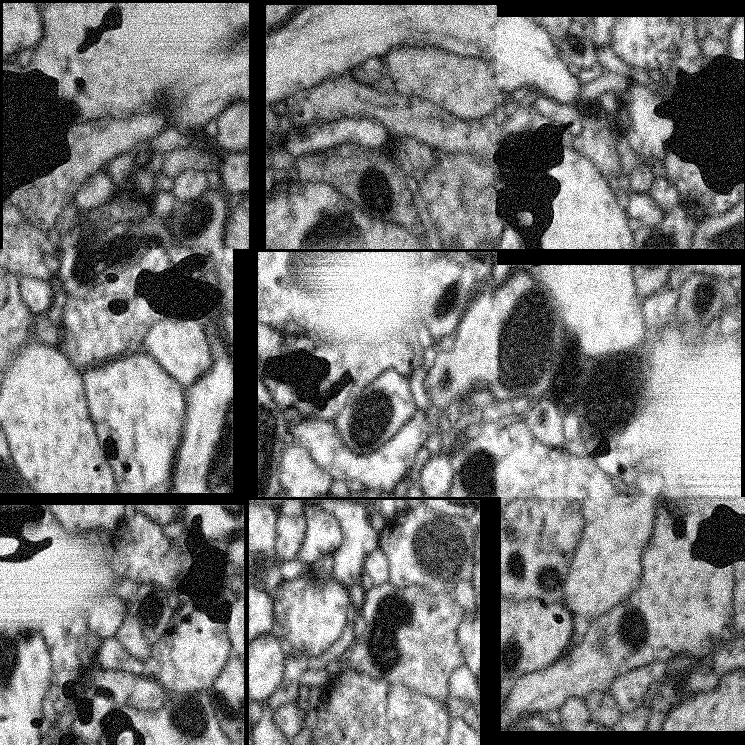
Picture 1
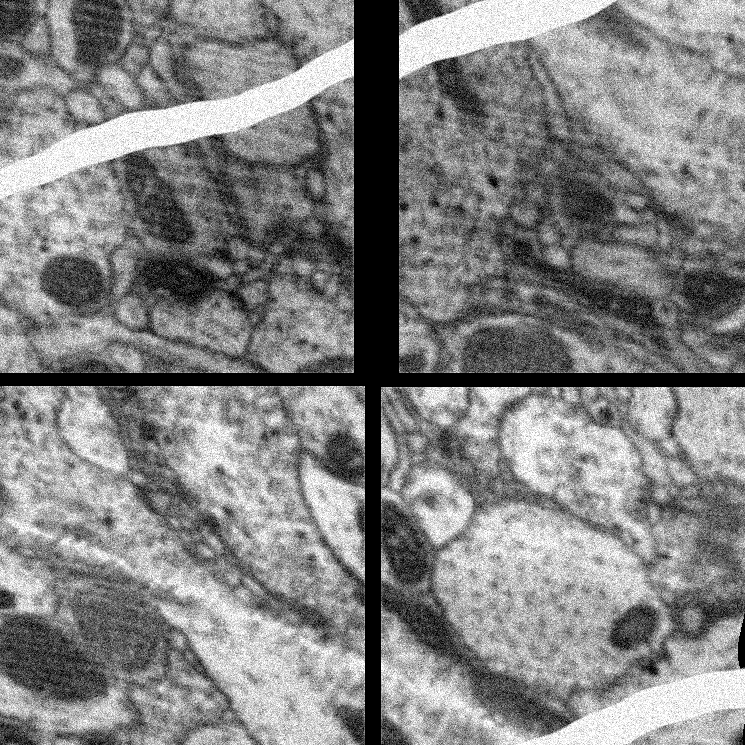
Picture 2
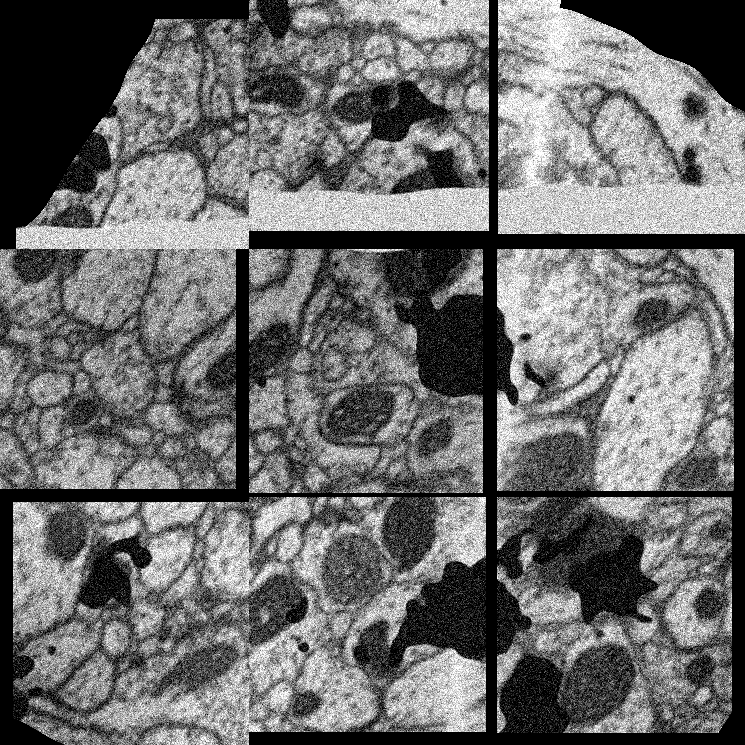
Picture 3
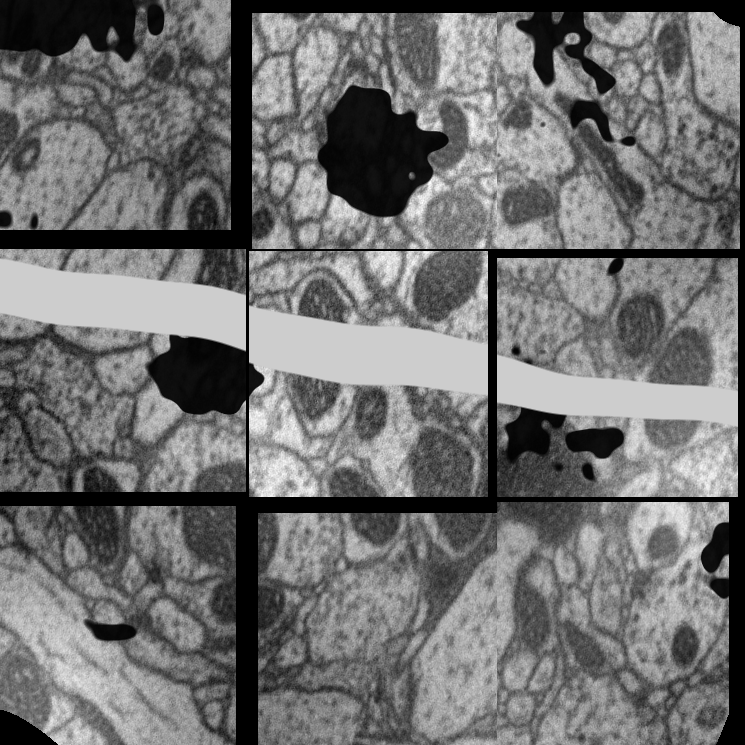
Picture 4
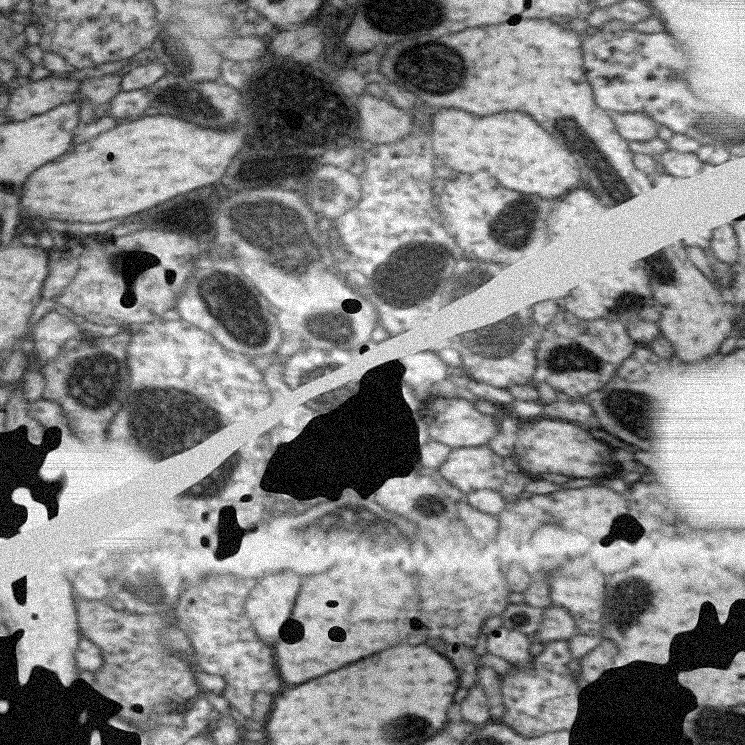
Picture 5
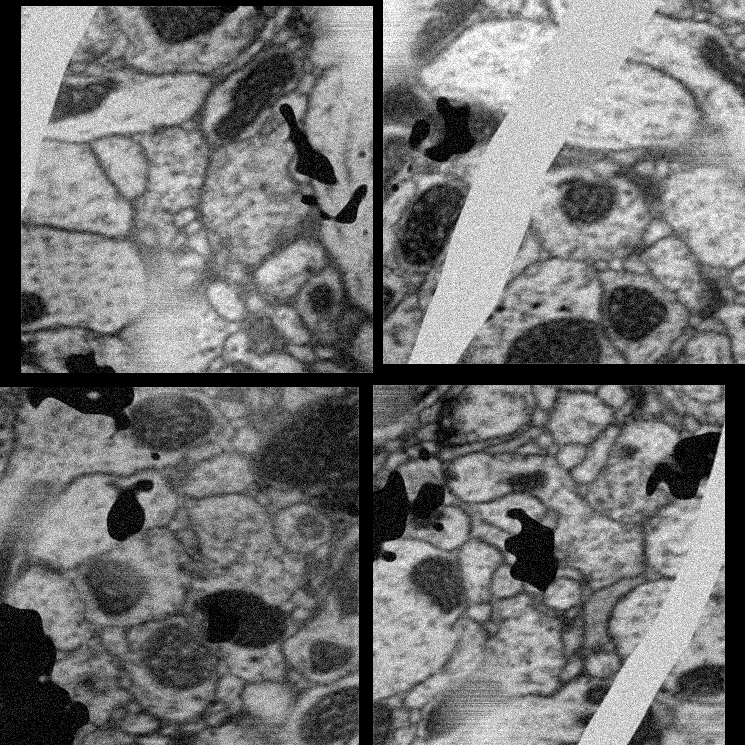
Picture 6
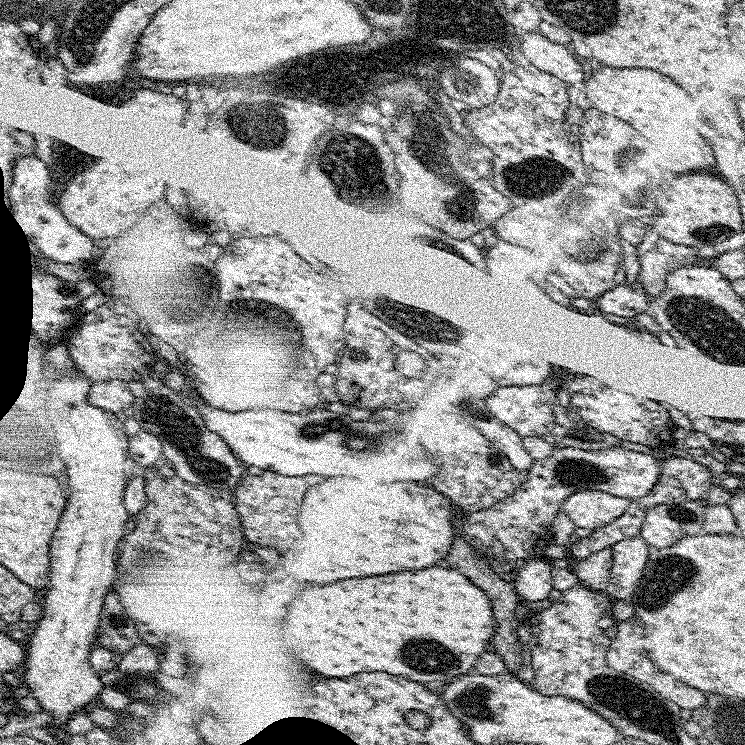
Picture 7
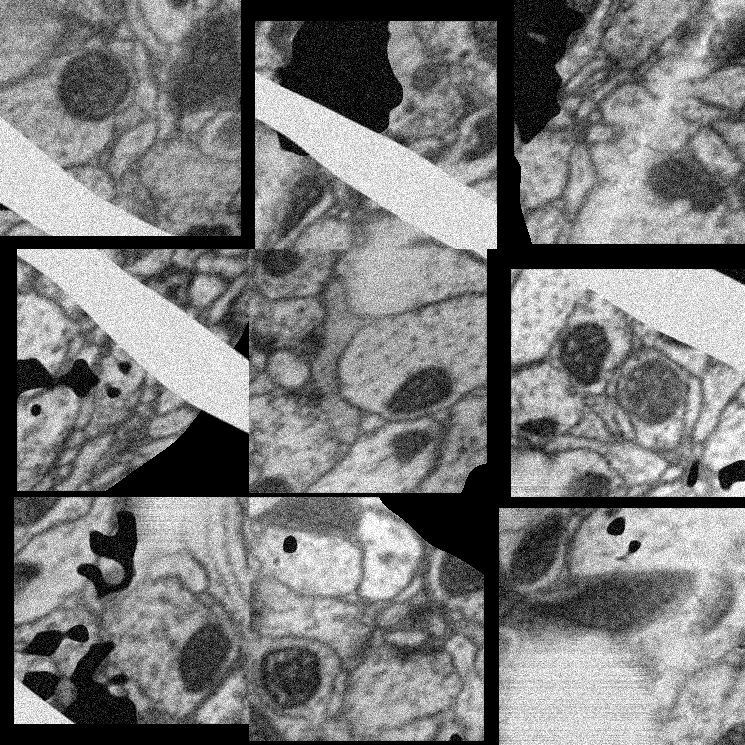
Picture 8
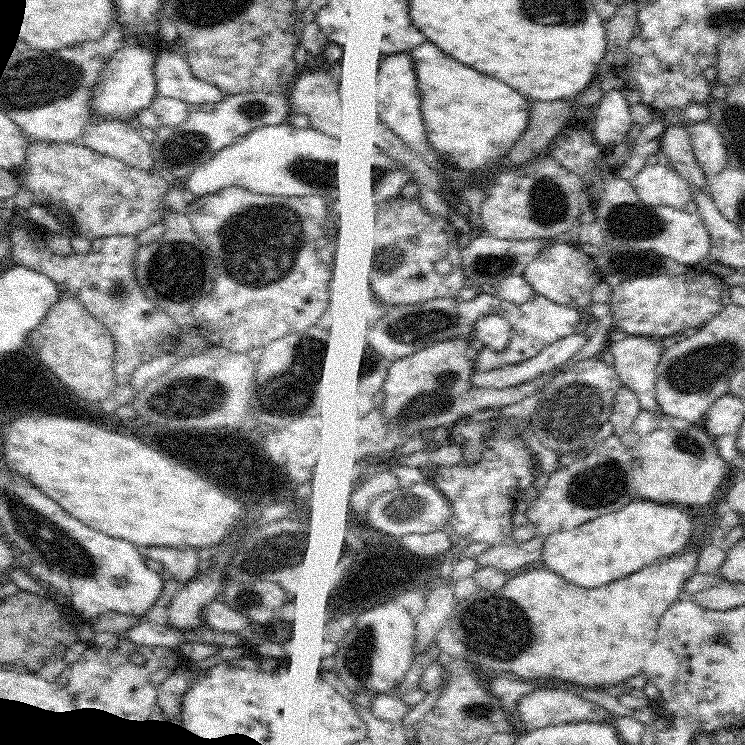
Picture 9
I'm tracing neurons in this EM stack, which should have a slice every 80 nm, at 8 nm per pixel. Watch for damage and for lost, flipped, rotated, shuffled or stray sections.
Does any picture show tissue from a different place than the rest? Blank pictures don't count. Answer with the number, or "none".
2

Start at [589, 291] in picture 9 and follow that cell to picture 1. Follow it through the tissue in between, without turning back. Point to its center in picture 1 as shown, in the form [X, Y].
[289, 533]

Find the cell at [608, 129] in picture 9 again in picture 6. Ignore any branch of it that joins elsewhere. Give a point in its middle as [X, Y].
[562, 594]

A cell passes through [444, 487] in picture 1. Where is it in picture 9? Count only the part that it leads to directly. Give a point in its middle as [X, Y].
[491, 331]

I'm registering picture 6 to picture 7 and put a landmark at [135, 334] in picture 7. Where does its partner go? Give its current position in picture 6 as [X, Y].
[679, 357]

